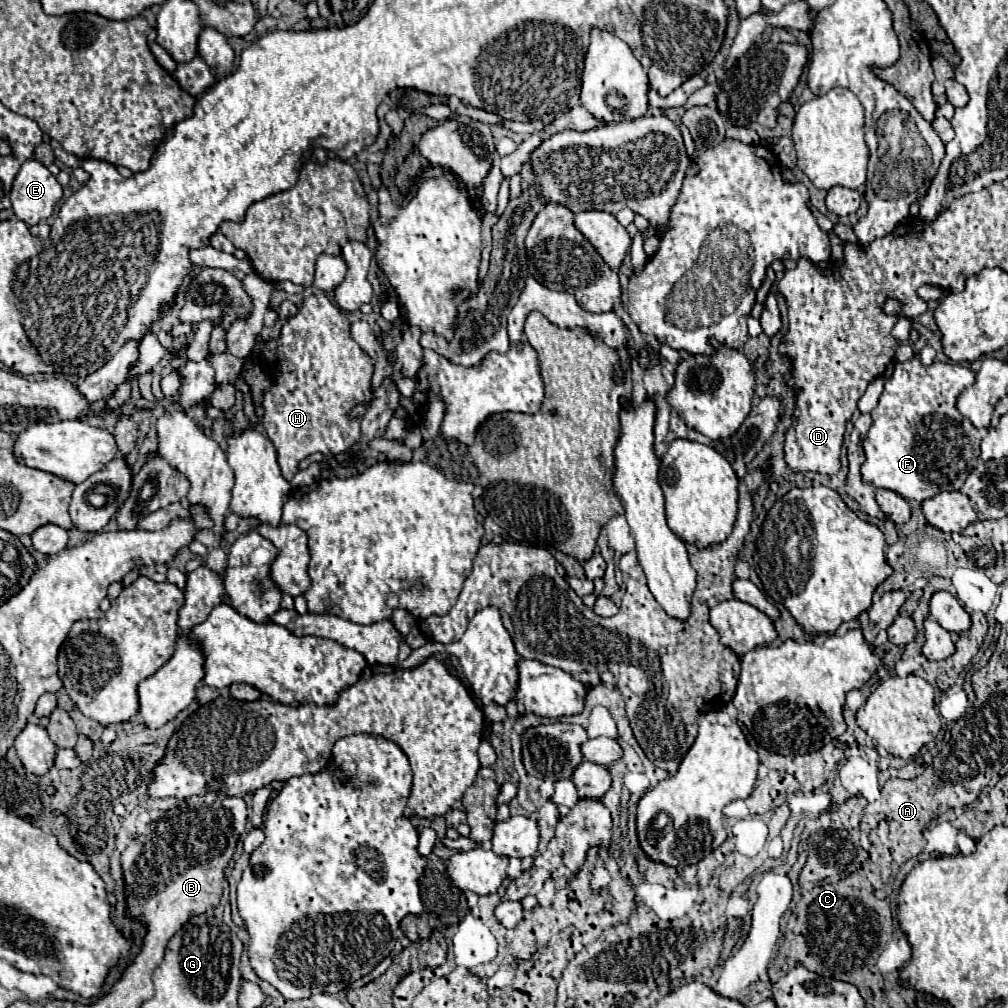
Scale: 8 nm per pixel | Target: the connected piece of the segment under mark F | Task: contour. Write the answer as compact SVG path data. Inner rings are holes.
M918 355L904 363L898 363L892 377L886 379L878 407L872 411L872 427L864 439L866 463L862 465L862 479L872 483L874 487L902 493L902 497L906 497L908 501L914 499L918 503L942 491L958 491L970 471L976 467L980 455L978 429L956 409L958 395L972 383L974 371L962 365L934 361L932 365L924 367Z

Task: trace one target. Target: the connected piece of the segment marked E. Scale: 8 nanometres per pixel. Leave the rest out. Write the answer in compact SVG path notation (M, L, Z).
M28 159L22 163L10 193L12 209L20 221L36 225L48 219L60 197L60 183L40 161Z

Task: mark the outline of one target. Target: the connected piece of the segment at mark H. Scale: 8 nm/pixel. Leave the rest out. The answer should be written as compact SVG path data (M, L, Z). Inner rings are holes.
M318 291L312 293L304 299L300 305L298 315L290 317L286 325L282 327L282 335L275 339L264 340L264 343L254 345L254 355L260 355L260 361L272 371L274 375L274 385L264 393L264 429L274 443L276 455L278 455L278 465L282 469L282 477L290 482L296 471L298 463L312 455L312 453L322 453L322 455L336 455L344 453L354 441L360 437L360 417L350 421L348 411L358 405L370 401L370 379L374 373L374 359L370 359L358 343L350 337L350 321L346 315L334 307L326 293Z

